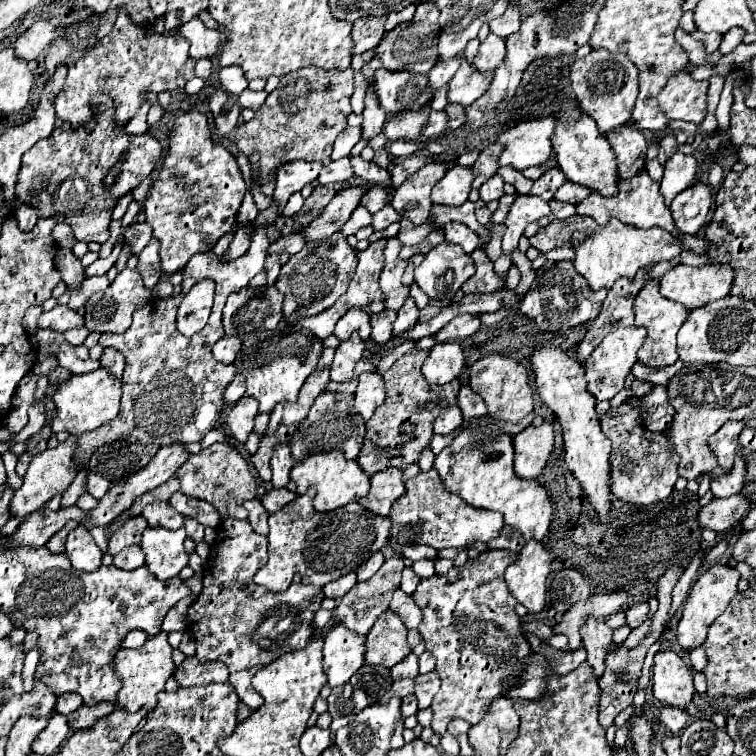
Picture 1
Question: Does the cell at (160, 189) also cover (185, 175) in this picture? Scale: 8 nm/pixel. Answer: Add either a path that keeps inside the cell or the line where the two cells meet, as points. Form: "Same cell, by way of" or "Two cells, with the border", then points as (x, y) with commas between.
Same cell, by way of (173, 180)

